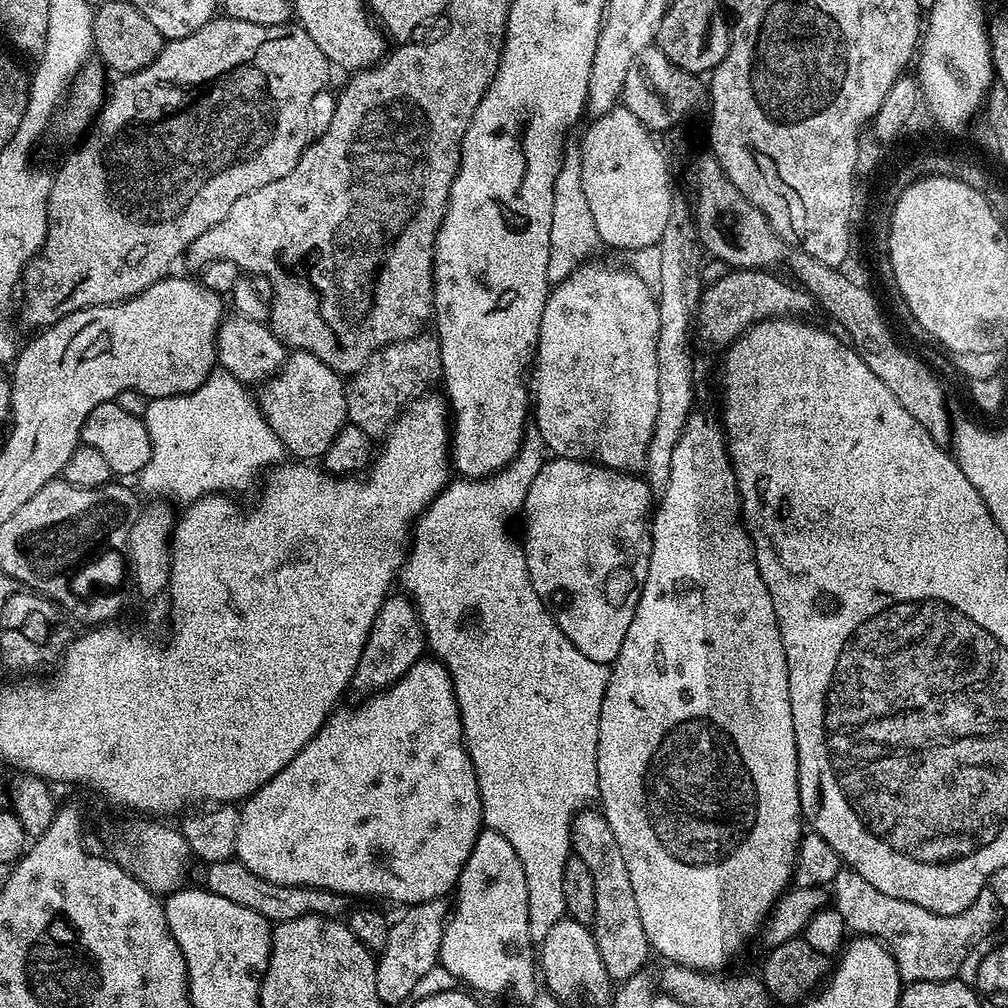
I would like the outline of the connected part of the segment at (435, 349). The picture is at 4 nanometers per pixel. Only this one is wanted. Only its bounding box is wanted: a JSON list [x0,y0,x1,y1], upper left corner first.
[344,330,443,438]

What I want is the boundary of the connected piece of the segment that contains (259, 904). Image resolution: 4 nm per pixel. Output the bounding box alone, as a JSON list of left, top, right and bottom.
[203,858,350,925]

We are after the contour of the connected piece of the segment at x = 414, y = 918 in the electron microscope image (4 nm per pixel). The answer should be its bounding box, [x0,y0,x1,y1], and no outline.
[376,899,450,1005]

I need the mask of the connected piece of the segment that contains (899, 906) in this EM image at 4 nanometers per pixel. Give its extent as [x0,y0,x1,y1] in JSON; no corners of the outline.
[830,866,1006,984]

